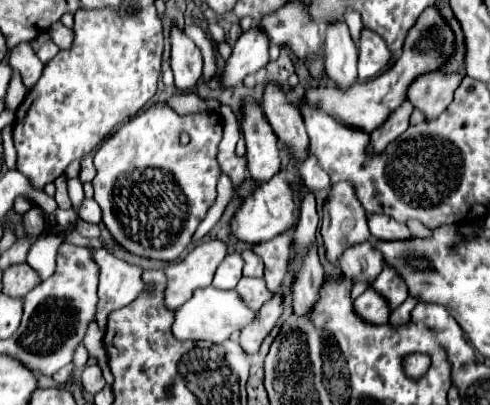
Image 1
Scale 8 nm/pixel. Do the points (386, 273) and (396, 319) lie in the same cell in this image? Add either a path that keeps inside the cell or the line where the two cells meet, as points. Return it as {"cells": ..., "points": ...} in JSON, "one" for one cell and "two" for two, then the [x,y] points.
{"cells":"two","points":[[392,310],[395,310],[397,309],[397,307],[400,307],[403,304],[403,301],[405,301],[405,299],[407,299],[407,297],[410,296]]}

